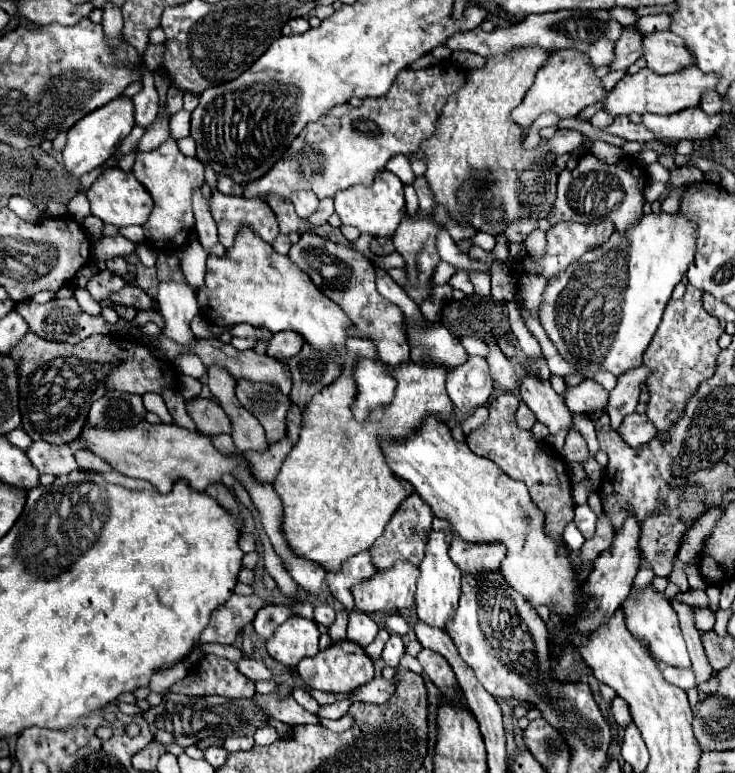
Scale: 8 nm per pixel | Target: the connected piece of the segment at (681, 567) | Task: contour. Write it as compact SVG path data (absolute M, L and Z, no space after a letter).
M679 562L675 564L673 572L669 574L669 580L673 584L677 584L681 588L681 592L687 592L689 590L689 584L687 584L687 574L685 574L685 562Z

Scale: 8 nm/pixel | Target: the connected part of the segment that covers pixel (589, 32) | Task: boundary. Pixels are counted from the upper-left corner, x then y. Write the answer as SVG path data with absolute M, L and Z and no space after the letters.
M559 10L555 14L531 14L523 18L519 24L497 28L493 32L485 32L481 28L469 32L457 32L445 40L445 46L451 50L469 50L481 56L491 56L499 52L511 52L521 46L541 46L547 50L561 50L561 48L575 48L591 56L591 64L595 68L609 66L613 62L615 42L619 40L623 26L607 12L607 10Z

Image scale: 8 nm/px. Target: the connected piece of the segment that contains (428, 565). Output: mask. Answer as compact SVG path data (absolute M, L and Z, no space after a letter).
M449 530L431 532L427 538L425 556L419 564L419 580L417 580L417 592L415 592L415 612L421 622L427 622L429 626L443 628L447 624L447 616L455 612L459 594L461 594L461 570L451 562L447 550L453 540L453 534Z

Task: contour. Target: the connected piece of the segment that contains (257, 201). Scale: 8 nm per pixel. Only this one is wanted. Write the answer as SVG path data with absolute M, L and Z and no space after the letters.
M213 190L209 208L219 230L219 242L225 248L233 246L235 234L239 232L239 226L243 222L251 224L255 232L269 244L273 244L273 240L279 234L275 214L261 198L245 198L245 196L221 194L219 190Z

